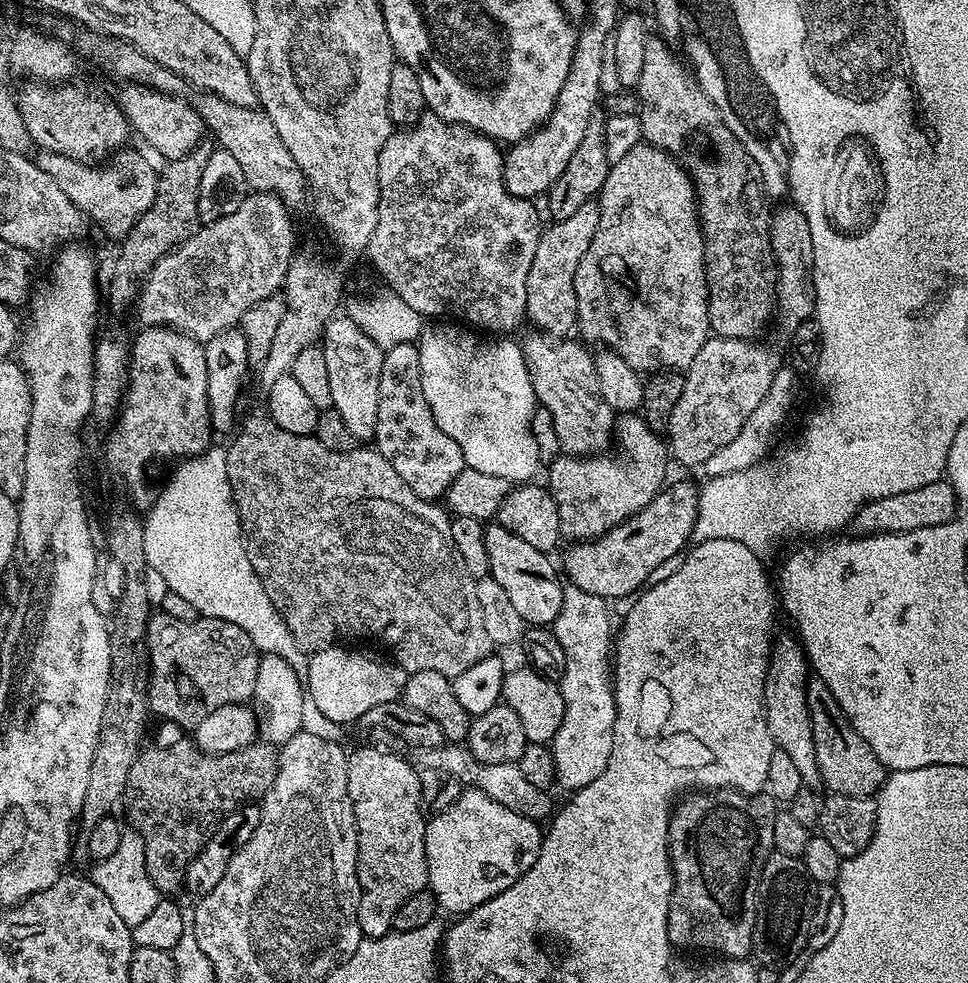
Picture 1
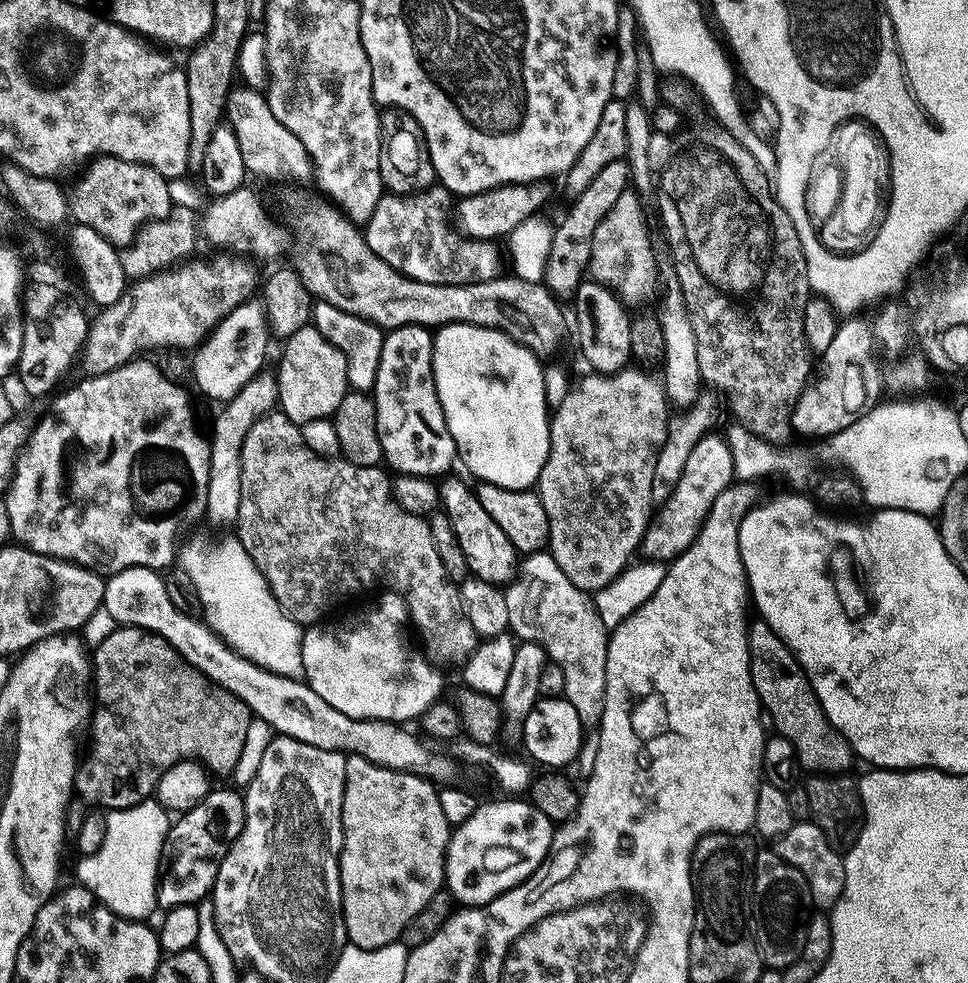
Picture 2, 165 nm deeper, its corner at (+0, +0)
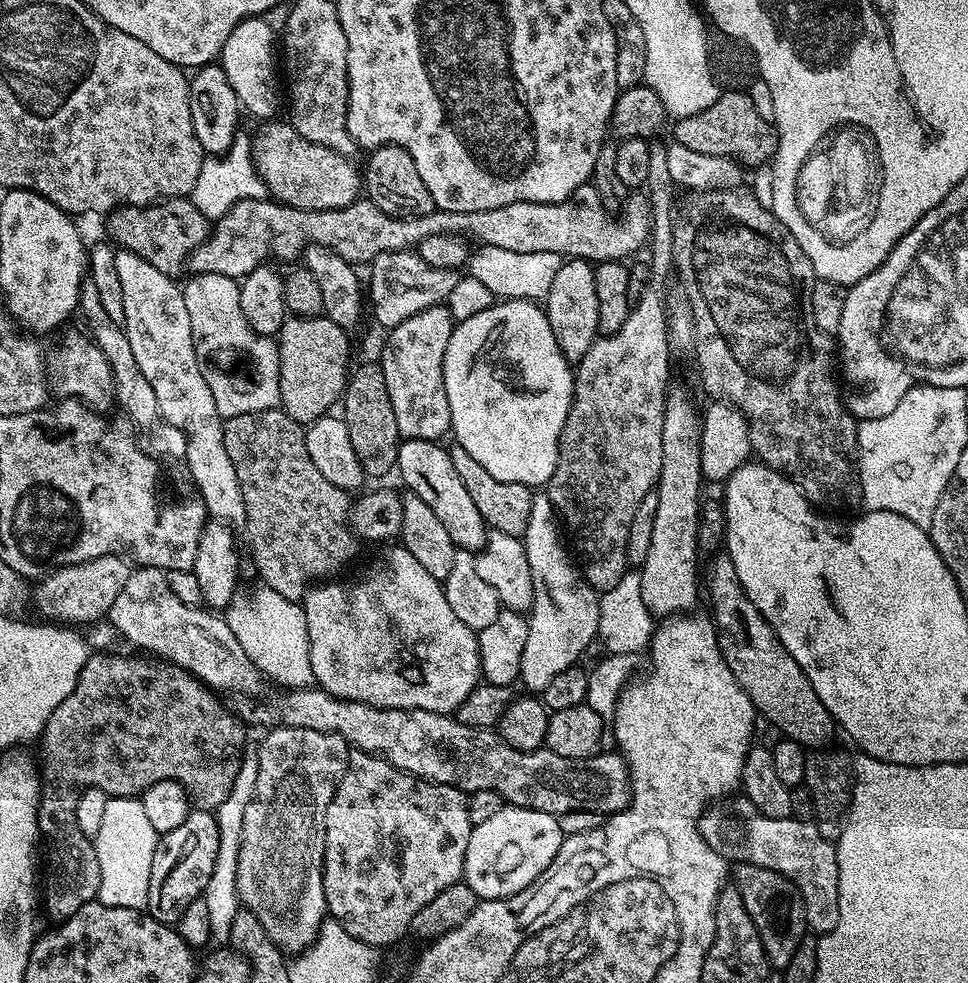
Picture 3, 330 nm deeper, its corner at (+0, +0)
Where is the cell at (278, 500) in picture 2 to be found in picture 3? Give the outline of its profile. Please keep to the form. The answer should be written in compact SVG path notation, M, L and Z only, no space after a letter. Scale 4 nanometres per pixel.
M279 407L265 412L238 414L223 421L224 445L230 462L234 462L234 474L238 474L238 486L242 490L242 502L246 506L243 527L248 528L248 544L252 547L252 564L263 584L270 590L278 590L282 598L303 601L309 587L325 578L332 578L336 571L356 552L357 537L348 527L350 496L347 491L322 478L318 466L310 462L306 454L304 428Z

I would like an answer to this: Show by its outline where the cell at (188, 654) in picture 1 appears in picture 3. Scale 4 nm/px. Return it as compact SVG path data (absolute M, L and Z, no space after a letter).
M100 650L95 654L89 655L87 662L84 663L82 670L78 674L78 682L74 686L74 690L70 690L70 694L66 694L66 698L62 698L60 705L54 709L50 714L50 718L44 723L43 733L38 740L38 743L40 743L38 775L41 785L53 786L52 784L60 784L60 786L67 786L67 784L74 782L80 777L83 778L82 784L84 788L97 788L109 797L139 797L150 786L154 786L154 782L173 780L184 787L189 801L199 811L215 813L216 808L222 806L222 802L226 802L226 798L234 786L234 778L240 769L240 757L244 753L246 741L246 733L244 734L244 728L246 729L245 721L241 720L233 709L231 712L219 700L221 697L213 689L196 679L196 677L191 676L184 668L179 668L177 664L157 662L152 658L143 660L140 657L143 655L140 654L132 655L136 656L119 656L116 650Z

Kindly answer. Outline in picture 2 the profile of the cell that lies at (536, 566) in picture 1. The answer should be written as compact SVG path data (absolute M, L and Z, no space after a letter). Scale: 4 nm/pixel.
M445 479L439 485L440 499L443 511L447 512L454 532L462 546L462 552L468 563L468 571L477 580L485 580L497 586L507 586L512 583L518 572L518 553L516 547L502 534L498 522L482 510L482 502L478 502L475 491L467 488L460 480Z

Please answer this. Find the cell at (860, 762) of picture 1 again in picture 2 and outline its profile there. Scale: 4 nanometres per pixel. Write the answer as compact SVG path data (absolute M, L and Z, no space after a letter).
M759 618L753 619L751 621L750 627L748 629L748 649L750 650L750 670L752 671L752 681L754 682L754 690L758 694L763 711L766 713L767 719L770 721L772 719L772 724L779 735L786 737L790 742L790 746L794 746L794 750L798 754L798 762L800 763L801 769L808 774L844 774L849 771L848 767L851 766L852 760L854 761L854 753L851 746L846 742L846 738L842 738L842 734L838 734L838 730L834 730L832 723L826 718L826 714L822 710L822 702L818 702L818 694L814 694L814 686L810 686L808 681L808 675L802 670L802 666L796 661L795 654L789 650L789 648L782 642L782 638L778 638L770 630L770 626L765 620Z

